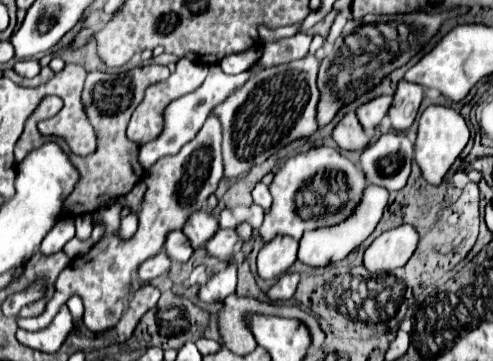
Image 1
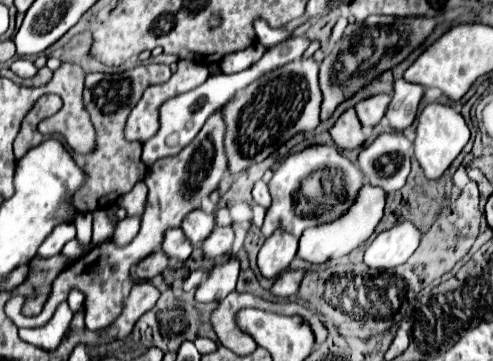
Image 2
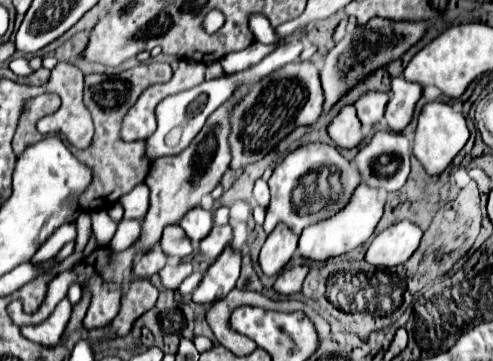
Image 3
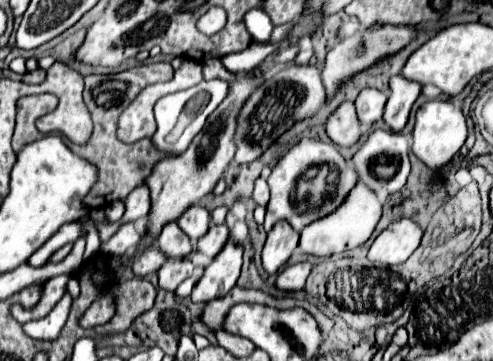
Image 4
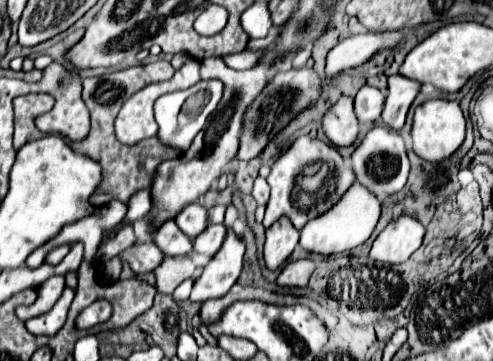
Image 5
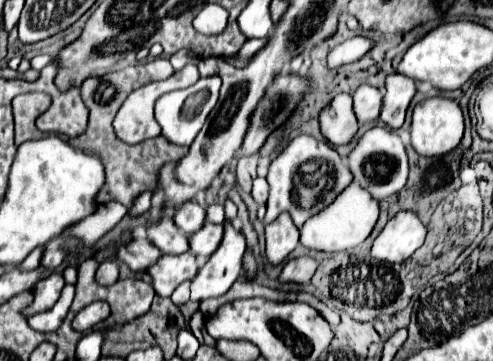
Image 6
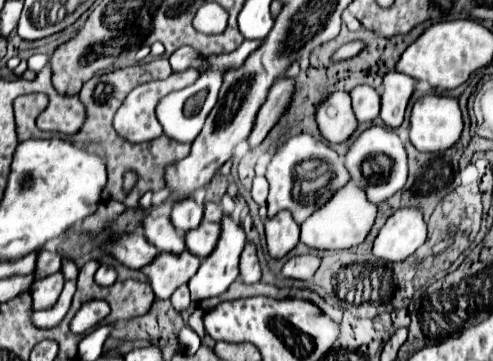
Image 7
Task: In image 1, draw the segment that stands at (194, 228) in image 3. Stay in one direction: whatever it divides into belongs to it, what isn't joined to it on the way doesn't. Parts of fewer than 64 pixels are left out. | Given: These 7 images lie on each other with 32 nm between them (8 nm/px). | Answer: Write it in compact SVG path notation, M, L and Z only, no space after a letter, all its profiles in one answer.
M204 210L194 212L188 220L188 224L184 224L184 234L188 236L188 240L194 248L204 246L216 230L218 230L218 220Z

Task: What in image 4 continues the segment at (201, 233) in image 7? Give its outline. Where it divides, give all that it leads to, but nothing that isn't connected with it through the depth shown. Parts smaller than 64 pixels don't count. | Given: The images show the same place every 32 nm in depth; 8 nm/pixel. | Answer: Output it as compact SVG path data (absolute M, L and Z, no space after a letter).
M210 226L208 228L208 232L200 238L200 242L196 244L196 252L200 252L200 256L202 259L192 259L193 264L196 267L205 268L212 262L212 260L216 257L216 254L222 250L222 246L226 244L226 240L228 240L228 236L230 236L230 230L228 230L228 226Z

